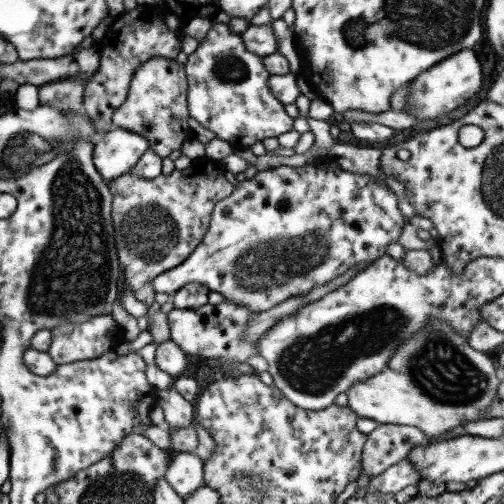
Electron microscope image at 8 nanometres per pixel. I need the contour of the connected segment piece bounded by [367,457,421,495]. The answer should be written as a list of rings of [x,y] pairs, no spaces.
[[[407,457],[402,459],[398,464],[394,464],[387,468],[382,474],[375,476],[368,484],[370,494],[396,494],[402,488],[417,485],[421,480],[415,463]]]

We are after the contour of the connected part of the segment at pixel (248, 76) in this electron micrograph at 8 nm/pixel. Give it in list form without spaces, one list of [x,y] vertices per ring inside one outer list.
[[[212,20],[213,27],[200,40],[195,52],[188,55],[184,66],[187,74],[187,105],[190,116],[214,132],[216,137],[229,142],[238,153],[246,150],[264,138],[276,138],[293,129],[293,118],[284,110],[284,105],[271,93],[267,85],[271,75],[263,65],[263,57],[254,55],[246,48],[243,34],[234,33],[226,23]]]

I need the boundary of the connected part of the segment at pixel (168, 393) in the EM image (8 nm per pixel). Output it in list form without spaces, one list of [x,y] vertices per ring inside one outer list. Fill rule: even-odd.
[[[174,387],[158,390],[157,406],[163,408],[165,423],[169,428],[184,428],[192,425],[194,406],[185,400]]]

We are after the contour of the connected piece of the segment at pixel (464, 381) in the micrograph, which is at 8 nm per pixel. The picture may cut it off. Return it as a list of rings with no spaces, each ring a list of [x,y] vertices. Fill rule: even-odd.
[[[432,319],[424,329],[418,331],[398,352],[388,361],[387,367],[374,374],[371,378],[358,382],[348,391],[348,406],[358,417],[371,418],[378,424],[401,424],[415,426],[425,435],[427,440],[440,437],[457,426],[464,426],[475,420],[486,420],[485,410],[491,407],[492,401],[500,385],[500,375],[492,356],[474,350],[466,336],[460,336],[448,323]]]

